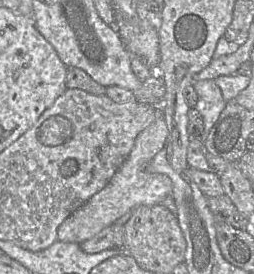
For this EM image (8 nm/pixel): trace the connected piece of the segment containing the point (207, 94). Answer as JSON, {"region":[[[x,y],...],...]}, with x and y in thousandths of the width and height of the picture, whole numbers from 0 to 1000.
{"region":[[[839,288],[772,296],[760,310],[780,343],[780,372],[768,394],[795,420],[803,442],[803,478],[787,507],[807,518],[894,369],[878,358],[870,325]]]}

